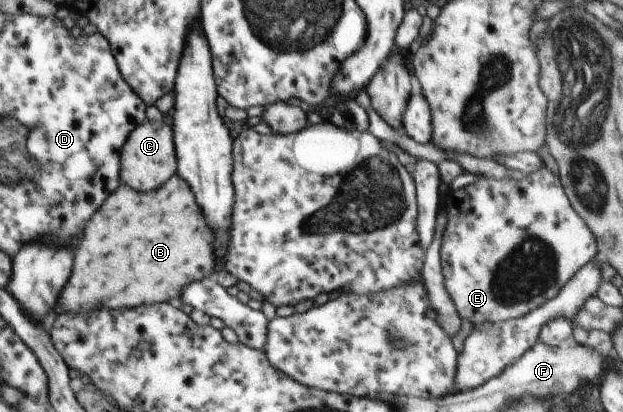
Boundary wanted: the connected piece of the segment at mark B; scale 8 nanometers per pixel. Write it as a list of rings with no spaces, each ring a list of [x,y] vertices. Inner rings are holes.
[[[177,174],[171,176],[161,188],[147,194],[135,192],[133,188],[121,184],[89,220],[87,232],[83,232],[83,238],[75,250],[77,258],[71,278],[63,288],[63,304],[59,298],[57,310],[59,312],[61,308],[63,311],[81,313],[99,304],[119,310],[155,303],[178,303],[184,287],[215,275],[215,241],[214,232],[210,224],[205,222],[189,184]]]

